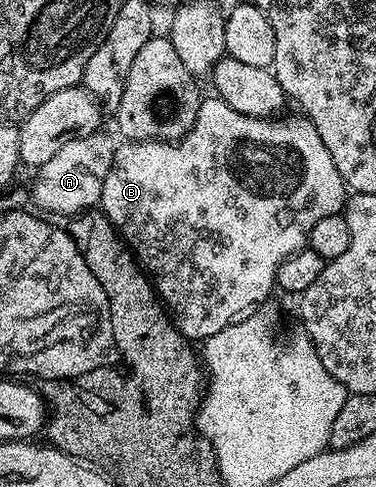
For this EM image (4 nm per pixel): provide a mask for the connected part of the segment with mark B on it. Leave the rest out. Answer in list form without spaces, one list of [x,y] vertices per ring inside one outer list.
[[[220,98],[202,99],[195,126],[180,140],[131,140],[116,145],[113,154],[113,165],[103,182],[100,211],[113,223],[121,233],[122,240],[129,246],[138,264],[147,273],[162,305],[167,309],[173,325],[185,335],[190,342],[203,342],[228,324],[242,319],[250,310],[266,303],[270,299],[269,291],[274,291],[277,271],[287,257],[300,252],[309,243],[311,229],[315,222],[322,218],[338,215],[344,209],[347,199],[345,180],[335,170],[335,162],[331,162],[331,154],[327,154],[327,146],[323,146],[323,138],[319,138],[319,130],[304,115],[282,118],[266,118],[264,116],[248,116],[239,114],[239,110],[231,110],[227,102]]]

